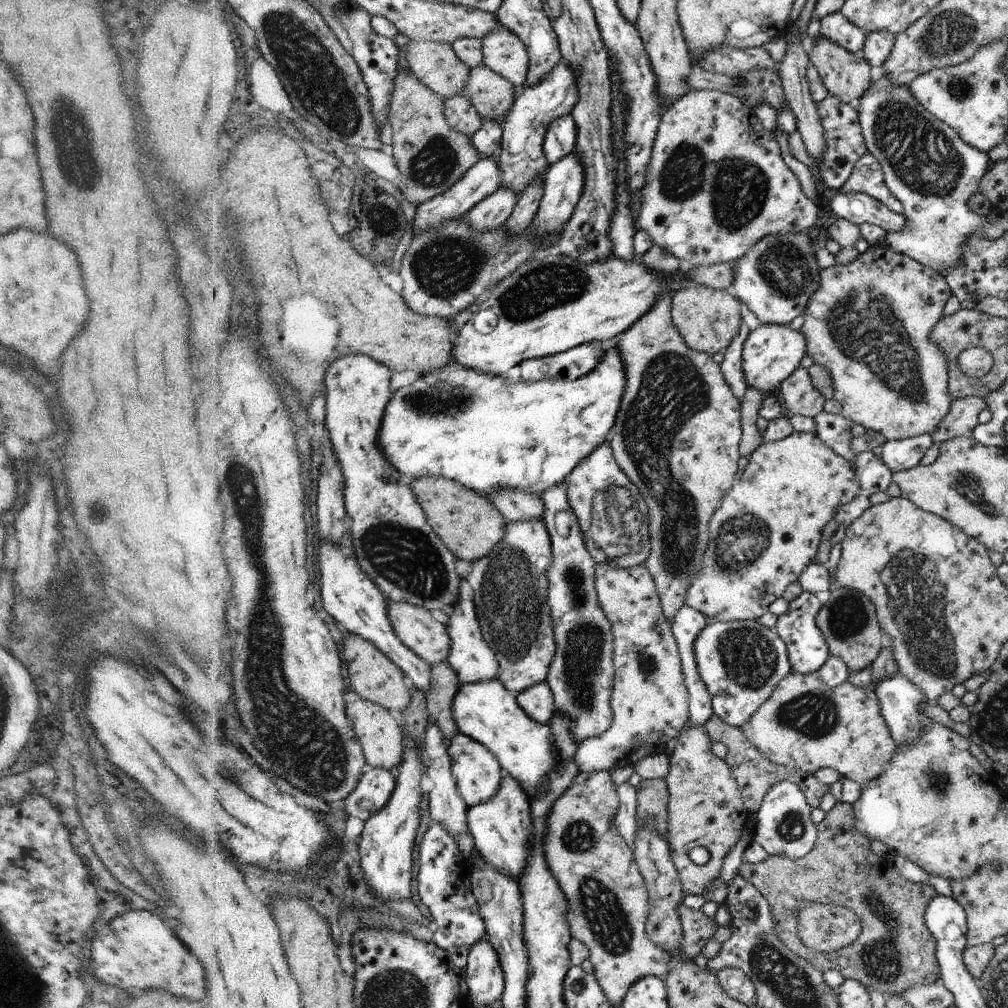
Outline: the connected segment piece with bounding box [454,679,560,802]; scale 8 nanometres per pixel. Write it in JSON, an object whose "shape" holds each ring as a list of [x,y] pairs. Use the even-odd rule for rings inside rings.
{"shape":[[[499,679],[460,685],[454,699],[454,716],[458,732],[483,743],[499,759],[504,773],[523,784],[530,802],[540,794],[548,776],[560,766],[548,725],[538,724]]]}

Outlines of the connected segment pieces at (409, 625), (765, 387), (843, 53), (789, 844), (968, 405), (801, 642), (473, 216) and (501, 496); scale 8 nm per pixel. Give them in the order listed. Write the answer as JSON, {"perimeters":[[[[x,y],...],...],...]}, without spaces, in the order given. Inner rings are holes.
{"perimeters":[[[[389,600],[391,619],[406,646],[415,650],[431,665],[446,662],[451,657],[452,637],[444,617],[410,602]]],[[[761,324],[753,332],[750,331],[743,344],[742,370],[746,384],[750,388],[756,388],[764,396],[769,392],[774,393],[799,368],[806,353],[807,337],[799,330],[792,330],[789,325]]],[[[822,35],[816,42],[808,42],[808,52],[808,58],[818,70],[829,94],[839,98],[840,102],[848,103],[851,100],[862,98],[871,89],[872,67],[862,53],[846,50],[843,46],[830,42],[828,38],[822,38]]],[[[788,780],[779,782],[765,794],[758,812],[751,818],[753,842],[760,844],[769,856],[788,859],[806,856],[818,840],[817,826],[811,819],[812,809],[797,784]]],[[[969,396],[954,400],[951,412],[946,414],[945,420],[931,434],[932,440],[936,444],[942,444],[952,438],[972,436],[972,430],[978,424],[978,415],[986,408],[985,398]]],[[[803,591],[798,598],[794,598],[789,602],[788,611],[778,617],[775,630],[779,633],[780,638],[784,640],[789,648],[789,657],[791,658],[792,670],[796,674],[810,674],[817,672],[826,664],[828,657],[830,657],[830,650],[818,624],[816,624],[816,614],[820,612],[822,604],[820,600]]],[[[501,186],[486,200],[476,205],[474,209],[465,217],[466,222],[474,230],[480,232],[490,232],[496,230],[498,226],[506,224],[511,218],[512,211],[519,199],[519,193]]],[[[498,488],[486,498],[501,512],[506,522],[538,520],[543,518],[546,509],[540,495],[532,495],[522,488]]]]}

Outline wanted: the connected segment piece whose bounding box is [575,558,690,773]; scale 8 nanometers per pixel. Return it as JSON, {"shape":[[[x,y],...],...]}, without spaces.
{"shape":[[[609,560],[598,564],[598,577],[595,579],[598,588],[599,605],[611,622],[614,631],[614,664],[615,688],[611,697],[614,720],[604,734],[588,737],[579,743],[579,752],[575,754],[576,763],[581,772],[600,772],[616,767],[631,766],[648,755],[659,755],[667,750],[670,740],[677,738],[680,730],[689,720],[690,691],[683,673],[682,655],[679,653],[678,640],[673,627],[660,610],[660,600],[654,586],[654,576],[646,570],[645,565],[622,566],[620,560]]]}

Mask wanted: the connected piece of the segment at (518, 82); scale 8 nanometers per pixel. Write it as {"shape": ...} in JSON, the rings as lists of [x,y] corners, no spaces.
{"shape":[[[500,23],[499,29],[482,38],[481,42],[486,67],[503,75],[516,88],[525,84],[527,73],[530,72],[530,55],[517,35]]]}

